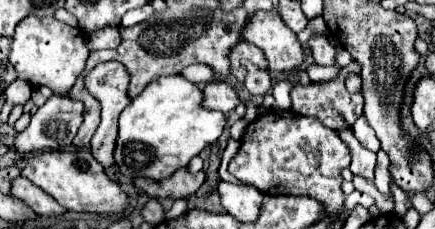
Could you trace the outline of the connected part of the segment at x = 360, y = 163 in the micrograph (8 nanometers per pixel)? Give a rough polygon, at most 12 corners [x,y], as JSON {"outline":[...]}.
{"outline":[[339,132],[349,144],[353,174],[373,180],[375,154],[353,132]]}

